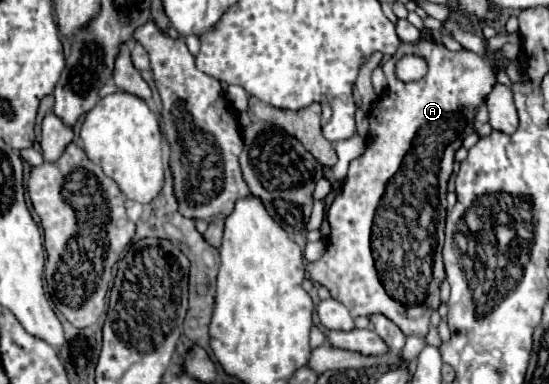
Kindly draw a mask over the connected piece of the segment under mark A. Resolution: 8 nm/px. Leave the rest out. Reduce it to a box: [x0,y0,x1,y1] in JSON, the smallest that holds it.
[308,36,496,338]

